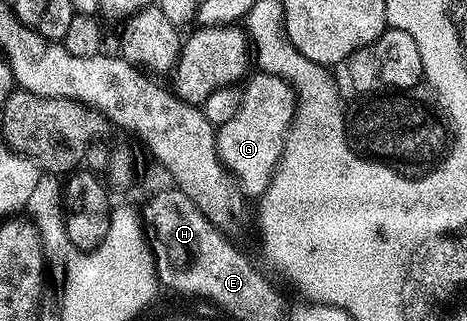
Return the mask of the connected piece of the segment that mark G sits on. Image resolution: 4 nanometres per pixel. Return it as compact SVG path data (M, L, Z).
M261 72L255 73L255 78L251 77L244 86L244 97L240 104L240 112L236 112L236 116L232 116L232 120L228 120L228 124L217 127L216 137L218 139L218 158L222 162L222 165L226 167L227 171L231 175L234 174L238 177L238 182L247 190L248 193L254 194L253 196L261 196L263 192L268 188L268 184L272 180L274 175L274 169L278 166L278 161L282 159L282 149L286 143L286 134L290 131L290 122L294 119L294 107L296 105L296 99L294 97L294 89L290 87L282 78L276 77L274 74L264 74Z

